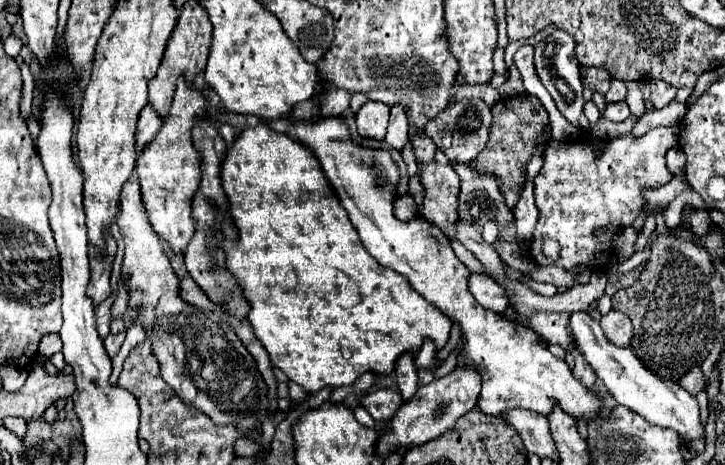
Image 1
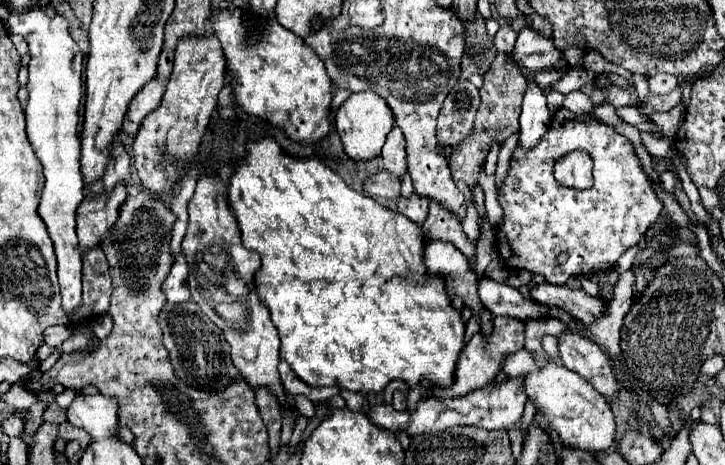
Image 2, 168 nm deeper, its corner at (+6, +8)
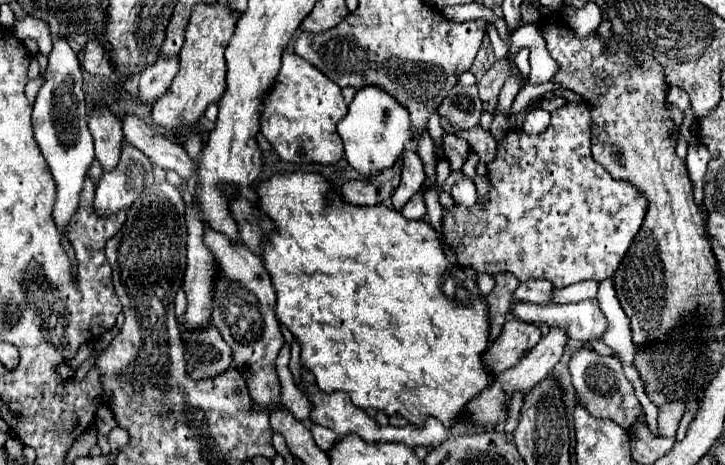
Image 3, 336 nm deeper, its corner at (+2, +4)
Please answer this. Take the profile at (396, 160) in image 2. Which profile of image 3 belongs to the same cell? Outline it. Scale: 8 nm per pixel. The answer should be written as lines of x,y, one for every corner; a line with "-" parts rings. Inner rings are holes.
404,150
402,160
404,160
402,180
400,180
400,186
396,188
396,192
392,194
392,206
394,206
394,210
402,210
402,206
404,206
414,194
418,194
418,192
422,190
424,180
426,180
424,164
422,164
422,160
418,158
416,152

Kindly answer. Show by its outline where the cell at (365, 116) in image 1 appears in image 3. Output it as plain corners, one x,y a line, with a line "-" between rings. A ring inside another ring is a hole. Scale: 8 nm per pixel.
360,88
348,106
348,114
338,122
338,134
344,140
346,160
358,174
372,174
390,168
404,146
412,140
412,132
408,132
408,110
402,104
396,104
388,92
382,88

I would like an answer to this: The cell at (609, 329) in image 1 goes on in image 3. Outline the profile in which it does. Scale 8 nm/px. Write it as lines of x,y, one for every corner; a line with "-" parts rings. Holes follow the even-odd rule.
528,280
514,290
514,302
546,304
552,298
552,284
548,280

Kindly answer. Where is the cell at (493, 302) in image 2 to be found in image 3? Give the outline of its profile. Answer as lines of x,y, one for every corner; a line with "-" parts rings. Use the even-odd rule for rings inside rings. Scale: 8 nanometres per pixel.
582,300
576,304
524,304
524,302
514,302
512,304
512,314
516,318
526,320
526,322
548,322
550,326
562,326
568,330
568,336
572,340
580,342
590,342
594,338
602,338
608,322
598,308
596,300

